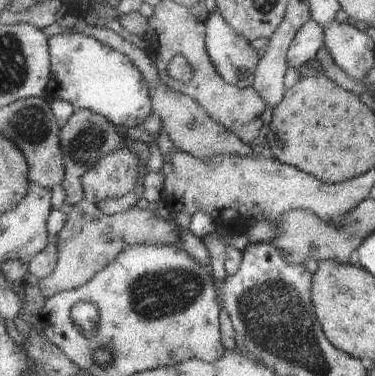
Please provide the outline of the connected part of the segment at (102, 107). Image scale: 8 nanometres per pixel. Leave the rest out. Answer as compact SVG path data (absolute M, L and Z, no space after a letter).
M73 29L48 38L53 79L48 86L50 100L59 98L69 101L76 109L93 110L123 128L141 127L153 113L149 83L129 57Z

